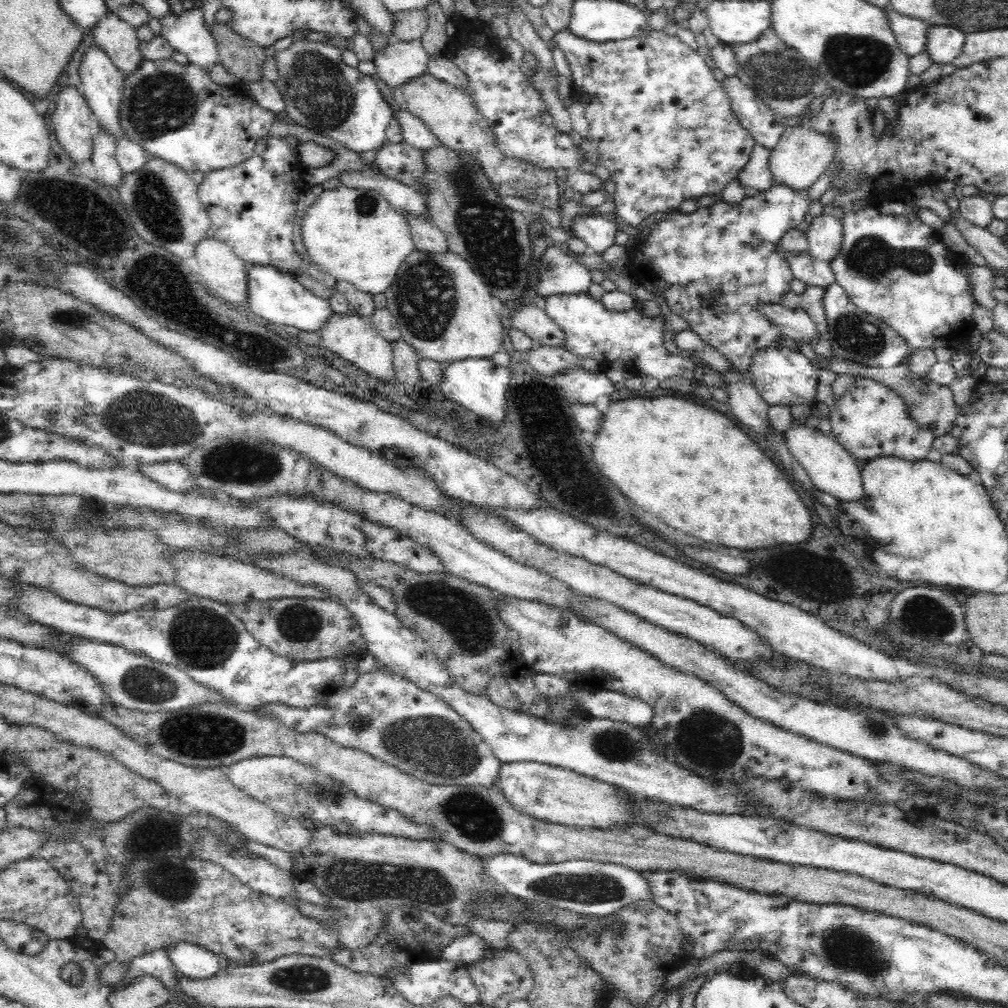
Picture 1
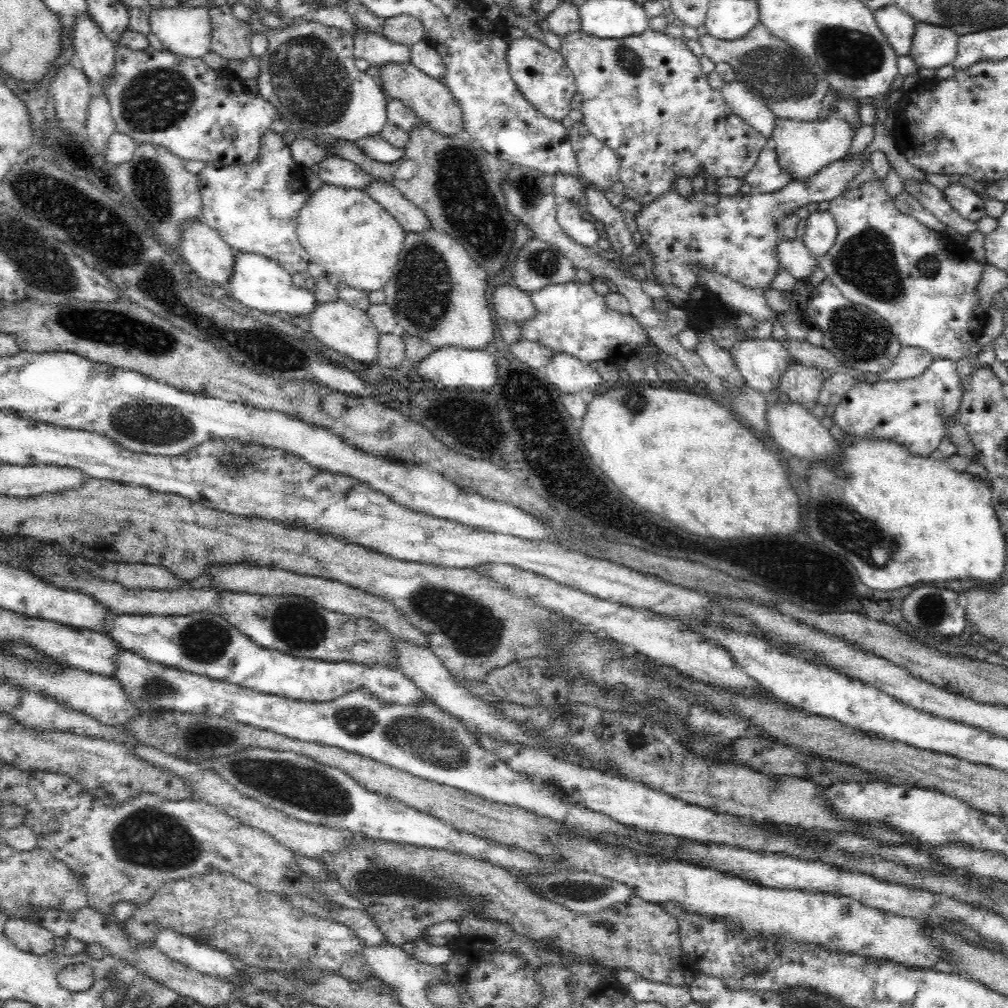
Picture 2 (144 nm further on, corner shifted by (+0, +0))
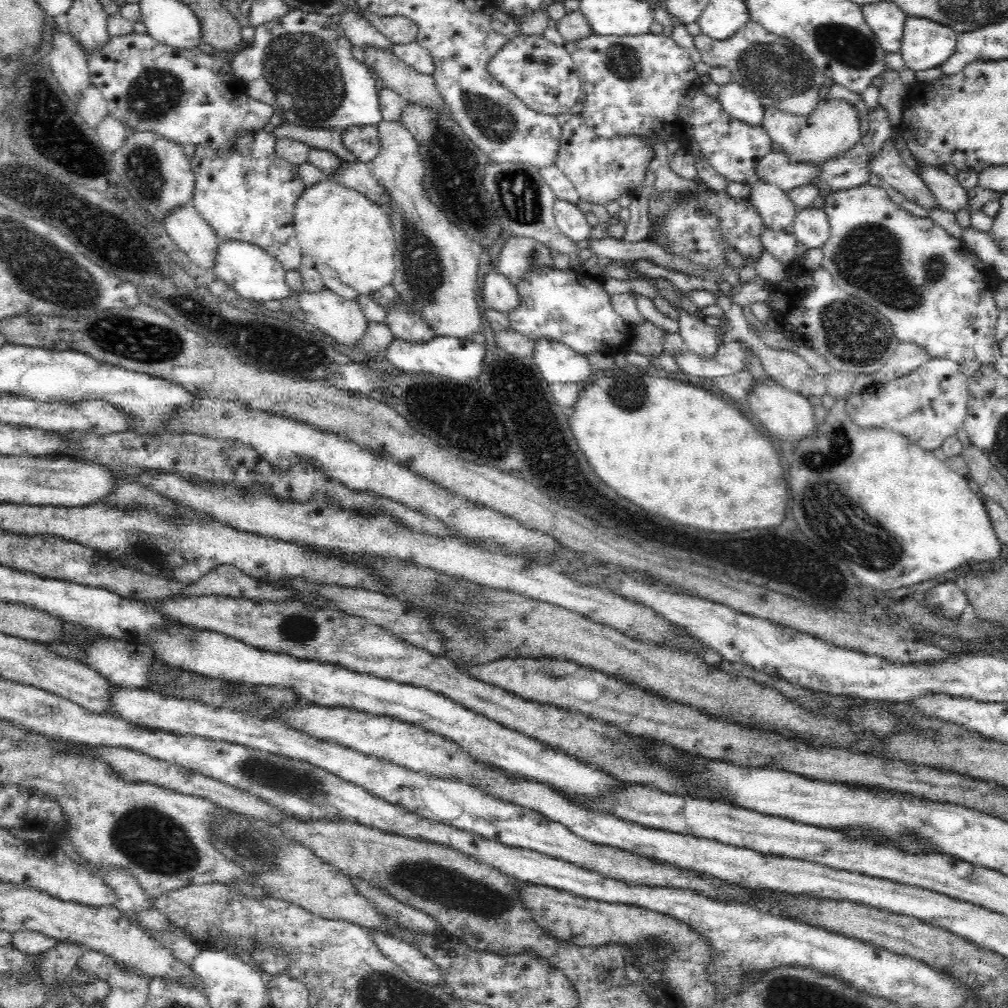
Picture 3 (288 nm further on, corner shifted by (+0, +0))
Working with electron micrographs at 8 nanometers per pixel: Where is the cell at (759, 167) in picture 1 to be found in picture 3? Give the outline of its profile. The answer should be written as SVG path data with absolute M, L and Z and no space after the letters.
M772 150L760 160L756 168L756 180L776 184L780 190L790 192L814 182L826 162L814 166L808 162L790 162L782 150Z

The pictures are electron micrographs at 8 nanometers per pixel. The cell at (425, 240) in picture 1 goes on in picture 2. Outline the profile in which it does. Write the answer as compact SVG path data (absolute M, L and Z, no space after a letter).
M372 182L366 186L366 190L384 210L388 210L392 214L392 218L408 232L416 232L416 234L424 234L426 230L430 230L430 220L426 218L426 214L408 198L404 198L404 194L388 184L388 182Z

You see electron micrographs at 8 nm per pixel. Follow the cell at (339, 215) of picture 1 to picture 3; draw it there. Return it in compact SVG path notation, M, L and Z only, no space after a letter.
M334 178L306 188L296 200L294 230L302 252L324 262L340 276L342 284L364 296L372 296L396 276L396 236L386 210L358 190L338 184Z

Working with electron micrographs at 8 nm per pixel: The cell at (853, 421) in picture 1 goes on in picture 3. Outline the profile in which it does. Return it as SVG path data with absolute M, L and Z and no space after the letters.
M930 360L914 372L888 382L874 382L862 394L846 398L846 412L860 428L892 430L926 452L942 448L944 440L962 436L964 420L968 416L968 376L960 372L954 360Z

